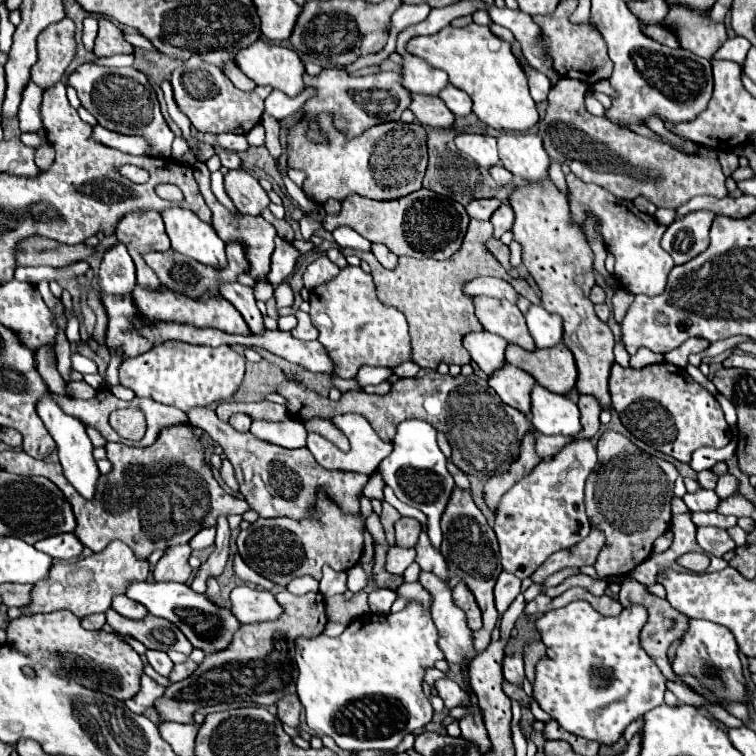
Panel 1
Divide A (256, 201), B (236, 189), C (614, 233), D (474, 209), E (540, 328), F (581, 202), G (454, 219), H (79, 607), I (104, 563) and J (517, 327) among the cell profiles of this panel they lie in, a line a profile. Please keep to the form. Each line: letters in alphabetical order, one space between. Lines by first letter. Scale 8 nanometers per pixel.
A B
C F
D
E
G
H I
J

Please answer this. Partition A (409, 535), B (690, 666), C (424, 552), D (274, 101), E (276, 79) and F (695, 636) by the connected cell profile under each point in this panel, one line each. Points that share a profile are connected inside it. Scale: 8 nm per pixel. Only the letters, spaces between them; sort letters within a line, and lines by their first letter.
A
B F
C
D
E

